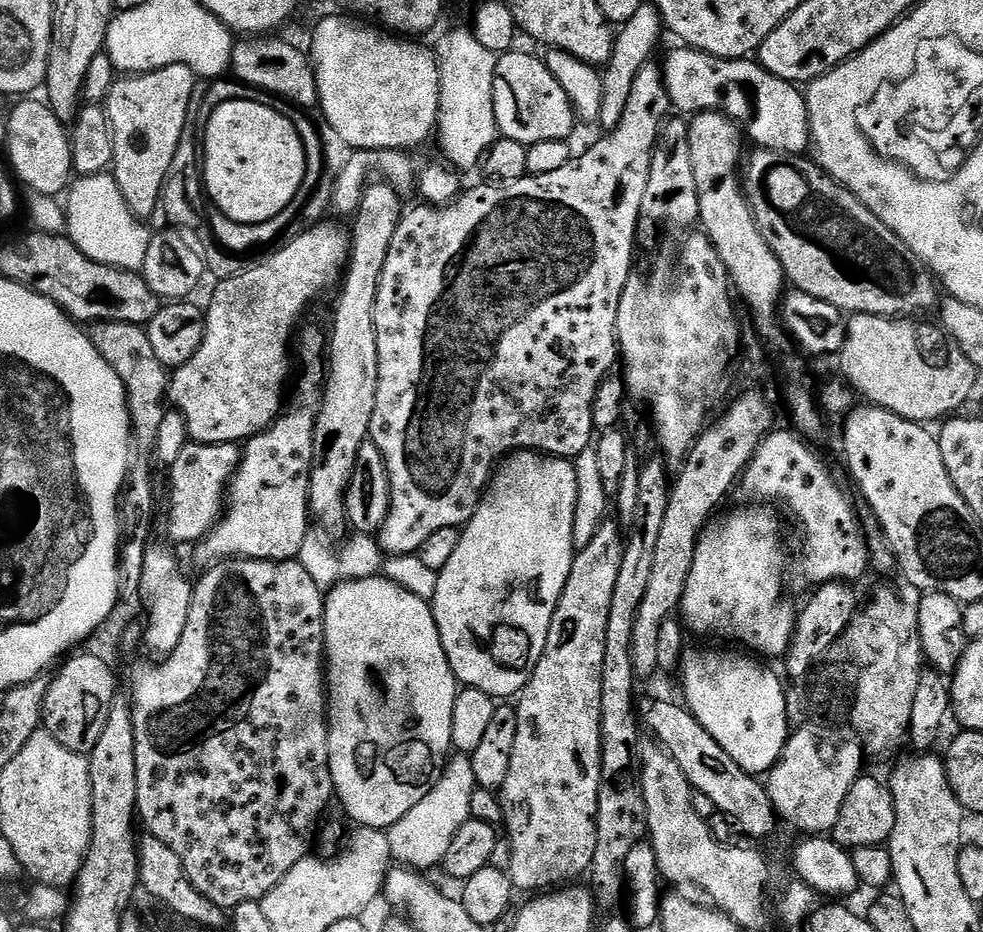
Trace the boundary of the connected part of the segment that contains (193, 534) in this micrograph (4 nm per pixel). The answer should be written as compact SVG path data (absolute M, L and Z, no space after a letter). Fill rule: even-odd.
M189 442L170 465L172 505L168 508L168 536L171 543L195 545L222 519L228 485L240 465L241 449L234 444L197 444Z

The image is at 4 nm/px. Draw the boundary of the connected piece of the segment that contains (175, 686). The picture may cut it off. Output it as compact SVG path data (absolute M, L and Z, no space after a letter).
M237 558L235 560L224 560L220 564L213 564L211 568L203 573L204 576L199 581L195 581L192 590L192 605L190 606L190 618L186 618L186 631L182 634L182 642L178 642L178 647L164 659L152 664L140 664L132 672L132 696L130 703L132 706L132 721L134 722L134 742L136 743L136 769L138 770L138 798L136 799L136 810L138 820L141 825L146 827L147 835L157 836L178 858L182 864L182 870L186 878L210 902L214 902L218 907L231 910L237 908L242 902L254 902L263 900L290 870L302 859L303 856L309 855L310 848L308 843L312 840L312 835L317 835L318 825L321 823L320 815L328 808L328 803L333 803L334 789L332 787L332 775L328 765L328 718L326 715L326 653L324 651L324 602L326 599L322 588L316 584L314 578L310 576L303 566L296 560L245 560Z

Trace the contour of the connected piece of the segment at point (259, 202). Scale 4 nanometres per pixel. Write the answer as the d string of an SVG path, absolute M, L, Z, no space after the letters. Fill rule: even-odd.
M255 98L224 101L223 104L213 110L212 117L207 120L202 128L202 184L206 189L206 196L209 196L217 204L215 207L219 212L226 214L231 220L239 224L261 224L267 220L272 220L278 214L282 214L282 210L290 207L292 199L298 196L300 188L305 187L307 161L304 143L294 126L294 122L290 118L286 118L279 107L271 108L268 104L259 104Z

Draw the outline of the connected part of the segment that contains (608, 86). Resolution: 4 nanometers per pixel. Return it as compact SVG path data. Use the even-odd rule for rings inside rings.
M650 2L638 6L638 10L630 17L630 22L619 25L612 42L612 57L602 68L602 110L599 127L611 130L618 126L618 122L622 122L622 114L626 114L626 105L634 86L634 78L638 78L638 70L642 70L642 66L653 59L652 54L660 44L660 32L664 31L660 12Z

